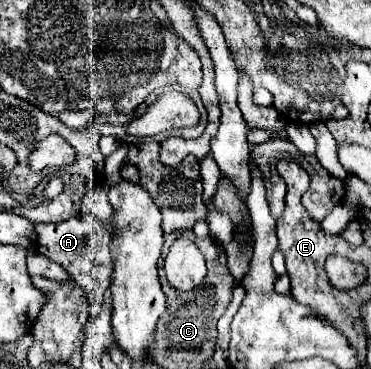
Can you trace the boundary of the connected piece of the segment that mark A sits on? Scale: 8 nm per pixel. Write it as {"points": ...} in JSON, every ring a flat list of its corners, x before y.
{"points":[[73,216,67,222,57,224,37,224,37,240,35,240,35,252,45,254,53,262,57,262,77,284,83,286,85,296,91,306,91,318,95,318,105,300,105,290,111,284,111,254,109,244,111,236,107,236,107,224,109,222,95,222,93,216]]}

